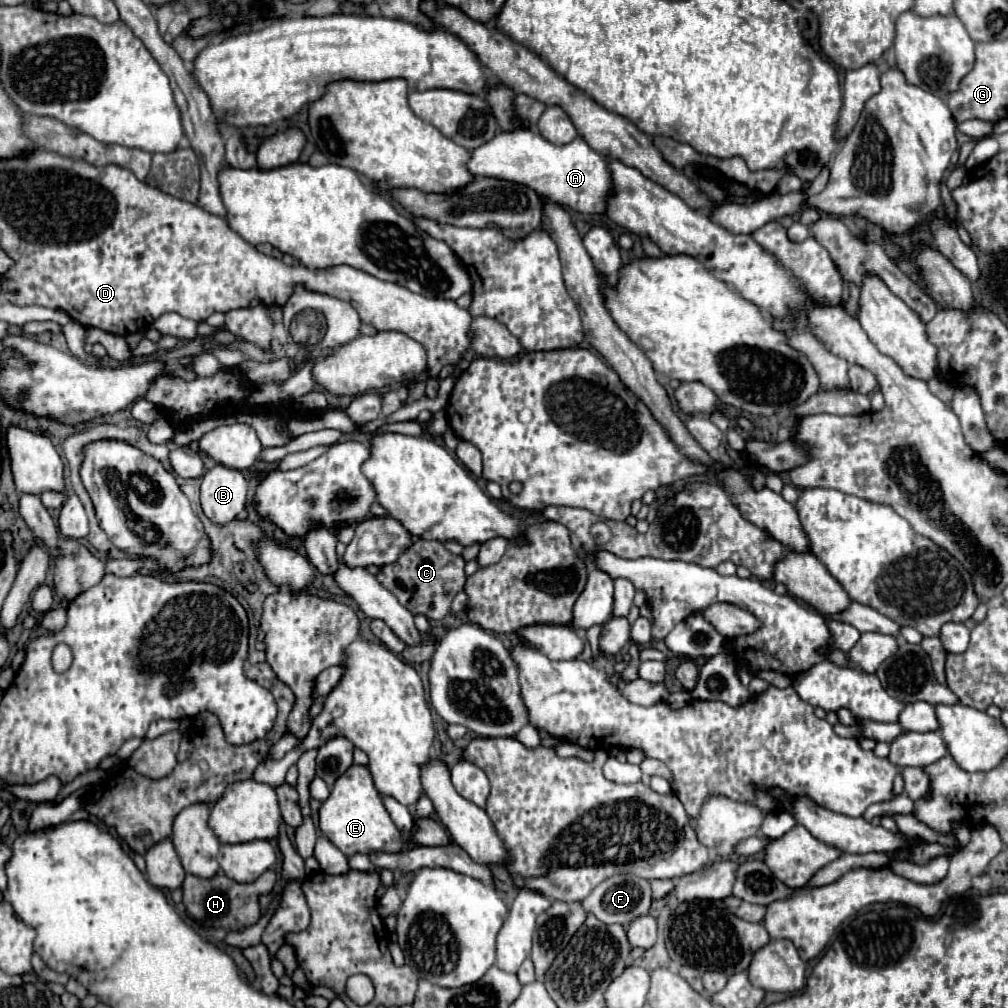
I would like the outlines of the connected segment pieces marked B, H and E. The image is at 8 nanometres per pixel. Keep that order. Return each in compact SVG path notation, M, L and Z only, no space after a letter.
M227 466L211 468L201 480L201 506L205 516L217 524L225 526L233 522L247 502L247 482L239 470Z
M217 872L213 878L199 878L187 874L183 882L183 904L187 912L201 924L213 928L225 928L231 932L241 932L247 926L253 926L261 916L259 892L255 884L239 884L227 878L223 872Z
M353 764L347 772L343 772L325 802L319 808L319 828L321 832L345 854L369 854L375 850L383 852L399 852L405 848L403 834L397 830L393 820L389 818L379 792L373 786L373 778L367 766Z

